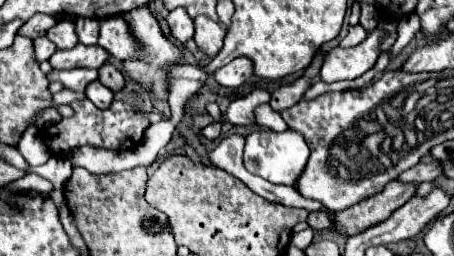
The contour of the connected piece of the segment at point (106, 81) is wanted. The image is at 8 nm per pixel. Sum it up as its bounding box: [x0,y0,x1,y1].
[99,63,125,91]

